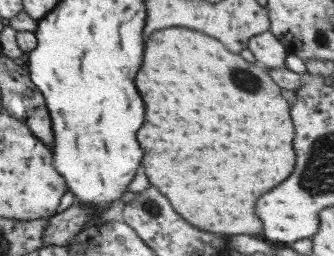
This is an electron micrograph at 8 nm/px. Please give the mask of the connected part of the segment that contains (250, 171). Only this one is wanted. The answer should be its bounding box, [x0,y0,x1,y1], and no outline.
[135,27,295,236]

